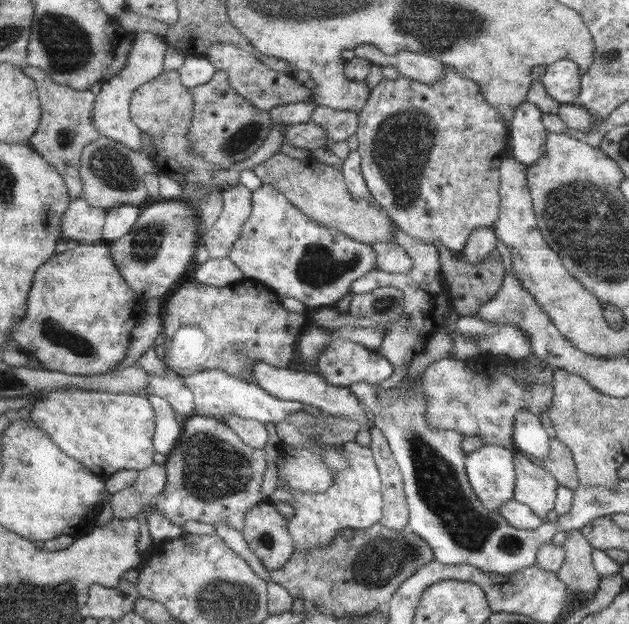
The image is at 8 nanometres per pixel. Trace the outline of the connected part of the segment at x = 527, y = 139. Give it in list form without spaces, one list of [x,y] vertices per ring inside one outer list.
[[[529,100],[514,110],[513,120],[509,124],[513,157],[527,166],[533,166],[546,152],[547,129],[541,122],[543,112]]]

